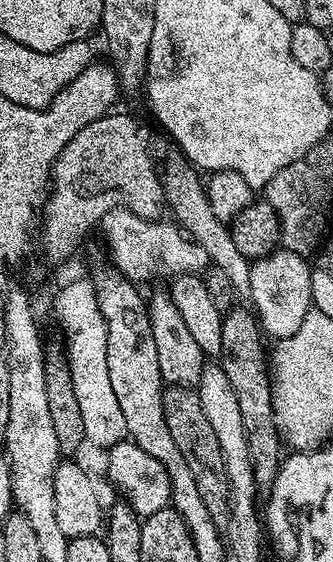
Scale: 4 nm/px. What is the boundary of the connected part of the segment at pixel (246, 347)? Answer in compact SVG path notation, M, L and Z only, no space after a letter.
M241 305L233 306L232 310L224 315L224 320L222 321L222 349L220 350L220 354L218 356L218 366L224 370L226 377L229 378L230 387L234 389L234 394L238 400L238 410L242 412L242 425L244 428L246 428L246 441L248 442L250 457L252 458L252 464L254 465L254 477L256 478L256 482L261 488L268 489L271 488L272 482L276 480L276 474L278 473L278 469L280 468L280 464L282 462L282 454L280 455L280 449L282 450L282 442L279 431L276 428L274 405L272 404L273 380L270 376L270 363L266 358L266 351L264 355L264 341L266 342L266 339L262 334L261 326L258 322L257 316L253 314L253 312L249 310L247 306L245 306L246 308L240 306Z

